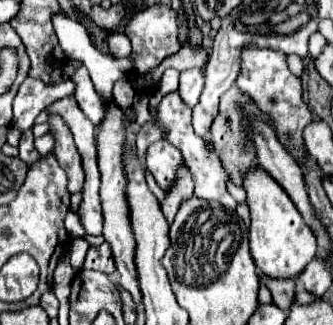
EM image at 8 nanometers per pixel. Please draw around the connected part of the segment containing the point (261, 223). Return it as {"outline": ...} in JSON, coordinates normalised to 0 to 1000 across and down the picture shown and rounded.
{"outline":[[[781,511],[739,535],[733,585],[745,597],[739,622],[751,634],[751,665],[757,665],[757,689],[751,689],[751,775],[757,775],[769,825],[787,843],[811,849],[811,855],[889,855],[919,825],[919,812],[949,788],[949,732],[943,732],[937,708],[919,695],[919,683],[907,683],[901,652],[889,646],[889,634],[877,628],[865,597],[847,585],[847,572],[823,548],[811,548]]]}

